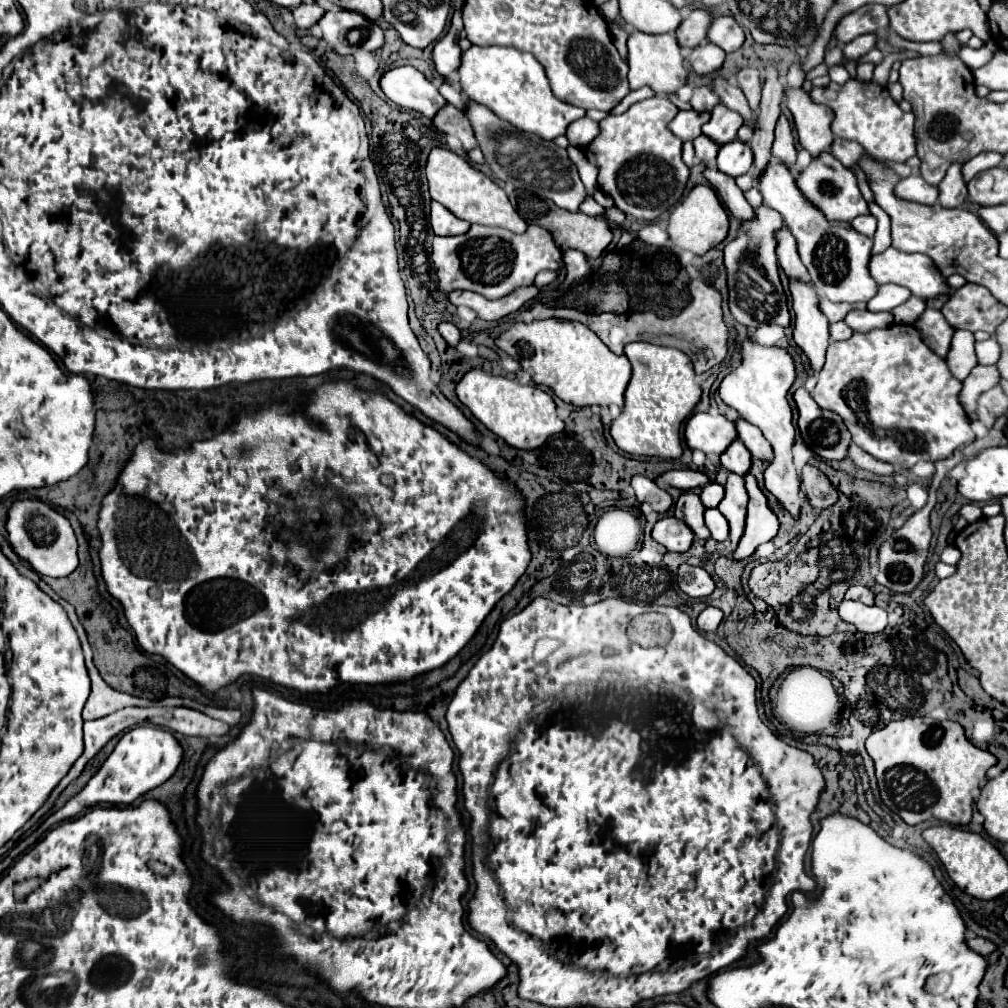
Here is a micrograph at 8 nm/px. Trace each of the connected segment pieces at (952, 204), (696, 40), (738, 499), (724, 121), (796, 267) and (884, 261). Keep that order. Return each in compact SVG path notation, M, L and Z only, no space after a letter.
M953 162L945 178L939 182L939 204L945 208L959 208L967 200L967 184L961 168L961 162Z
M705 8L691 10L691 14L677 28L677 42L679 42L679 46L681 48L683 46L695 48L695 46L703 44L707 40L707 30L709 30L711 20L713 20L711 10L705 10Z
M729 474L725 484L725 496L717 508L729 522L729 528L731 528L729 540L731 540L731 548L735 550L745 528L745 512L747 512L747 492L741 476Z
M717 104L715 110L711 112L711 120L703 124L703 134L713 138L717 144L727 144L737 138L737 130L741 126L743 126L743 118L735 110Z
M783 226L783 230L777 234L777 256L779 256L779 264L781 264L783 272L789 278L811 284L807 268L803 266L803 262L797 254L797 242L795 242L793 234L787 230L787 226Z
M891 246L885 252L871 256L869 272L877 284L893 282L905 286L923 300L949 294L939 270L925 254L907 254Z

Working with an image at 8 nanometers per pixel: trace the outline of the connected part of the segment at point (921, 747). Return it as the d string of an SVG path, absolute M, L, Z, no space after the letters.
M913 716L913 718L903 718L889 722L885 728L873 732L867 738L867 752L875 762L877 770L877 782L879 782L879 792L881 800L887 808L891 808L895 814L899 814L907 824L919 824L929 820L929 816L955 824L955 826L965 826L971 822L971 810L973 810L973 796L971 790L979 788L981 782L985 780L987 770L995 764L995 756L973 746L961 724L945 720L937 722L927 716Z

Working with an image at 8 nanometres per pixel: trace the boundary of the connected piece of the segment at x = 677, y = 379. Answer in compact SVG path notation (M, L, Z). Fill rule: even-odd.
M631 342L625 346L633 370L625 388L625 406L619 418L611 424L611 436L615 444L635 456L657 456L663 460L675 460L683 454L681 424L691 416L695 404L701 398L701 388L695 382L693 362L677 348L655 346L649 342Z

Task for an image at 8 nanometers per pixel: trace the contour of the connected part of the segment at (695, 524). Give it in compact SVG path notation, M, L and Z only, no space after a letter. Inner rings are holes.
M683 492L681 498L675 504L675 514L673 516L677 520L685 522L697 538L709 538L709 530L703 522L703 512L705 512L705 506L701 504L697 492Z

